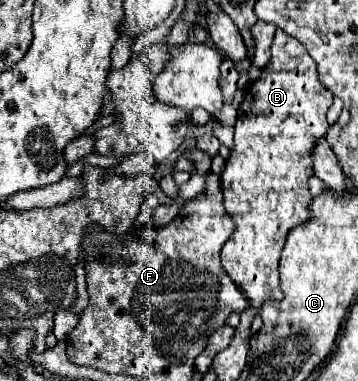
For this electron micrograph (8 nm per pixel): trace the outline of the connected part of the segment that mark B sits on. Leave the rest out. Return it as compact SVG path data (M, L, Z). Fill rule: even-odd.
M277 29L271 45L271 61L263 69L263 75L257 81L249 83L245 89L245 99L239 105L239 111L243 113L237 115L235 123L235 145L231 147L231 157L227 159L225 171L221 173L225 211L235 221L235 231L221 249L221 265L249 297L249 317L261 309L263 301L279 301L283 297L279 279L279 255L283 251L289 229L303 223L305 217L309 219L307 205L311 193L307 189L307 179L309 175L313 175L311 149L329 127L325 113L331 103L333 93L317 81L317 69L311 55L297 39Z

